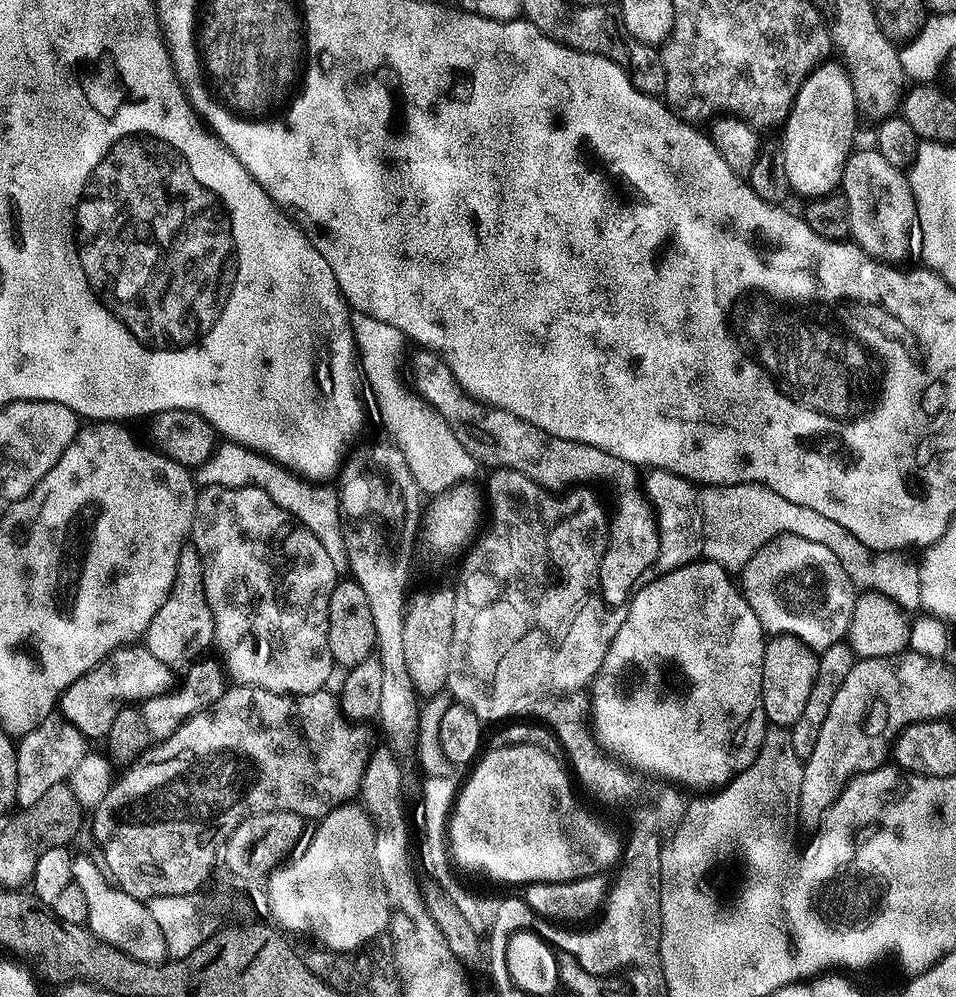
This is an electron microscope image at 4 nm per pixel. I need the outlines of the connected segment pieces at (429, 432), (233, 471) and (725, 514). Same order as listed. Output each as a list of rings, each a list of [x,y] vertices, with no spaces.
[[[353,311],[352,341],[356,344],[358,368],[362,380],[368,383],[372,396],[376,399],[376,408],[380,411],[380,420],[388,431],[387,439],[402,450],[406,464],[409,466],[414,480],[423,495],[435,496],[456,484],[473,481],[480,470],[474,457],[462,442],[450,430],[448,423],[441,418],[436,409],[417,394],[411,387],[404,385],[400,377],[400,363],[404,360],[404,344],[406,337],[398,326],[390,326],[390,322],[378,322],[370,314]]]
[[[231,442],[221,443],[210,459],[201,468],[195,469],[194,479],[197,485],[206,488],[210,486],[257,488],[270,494],[270,498],[274,498],[274,502],[278,502],[282,510],[295,516],[299,524],[306,526],[306,530],[310,530],[310,534],[314,534],[314,538],[322,542],[326,554],[330,554],[330,562],[334,562],[337,573],[342,574],[347,571],[348,555],[340,514],[340,498],[335,487],[327,488],[329,486],[327,483],[313,482],[285,468],[262,452],[255,452],[253,448],[243,448],[240,444]]]
[[[714,484],[705,487],[700,492],[700,513],[704,523],[703,559],[722,566],[730,574],[739,573],[746,566],[746,562],[750,562],[759,551],[777,537],[797,536],[805,539],[806,542],[818,542],[819,545],[826,546],[826,550],[830,550],[834,558],[842,562],[842,570],[846,570],[846,574],[857,589],[864,592],[877,592],[892,600],[908,614],[920,608],[922,582],[920,581],[920,566],[915,559],[907,560],[907,555],[899,552],[871,552],[869,548],[862,546],[862,542],[858,542],[858,538],[842,530],[838,522],[830,522],[830,518],[825,518],[814,510],[806,510],[806,506],[798,506],[798,502],[786,502],[782,494],[774,494],[774,490],[770,490],[765,484],[735,484],[734,486]]]

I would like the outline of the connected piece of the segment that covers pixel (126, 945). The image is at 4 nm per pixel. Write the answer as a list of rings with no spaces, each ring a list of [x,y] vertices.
[[[73,855],[72,883],[77,884],[86,897],[88,922],[86,927],[99,940],[106,941],[110,946],[124,952],[130,958],[146,964],[159,964],[165,959],[167,952],[162,932],[150,914],[147,903],[135,900],[126,894],[106,875],[105,869],[96,864],[88,856]]]

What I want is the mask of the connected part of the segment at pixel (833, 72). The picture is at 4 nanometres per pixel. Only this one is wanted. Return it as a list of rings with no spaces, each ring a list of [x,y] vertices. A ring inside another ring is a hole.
[[[825,62],[820,64],[802,82],[802,86],[792,103],[792,108],[788,112],[788,118],[782,125],[782,131],[784,131],[782,155],[786,178],[789,186],[792,187],[793,193],[798,196],[800,194],[804,196],[803,198],[826,196],[835,193],[840,187],[840,179],[844,173],[846,162],[854,151],[852,143],[856,140],[856,116],[858,117],[854,86],[843,63],[832,63]]]

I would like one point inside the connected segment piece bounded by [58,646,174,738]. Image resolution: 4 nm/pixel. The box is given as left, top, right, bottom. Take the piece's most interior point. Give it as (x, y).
(130, 673)

